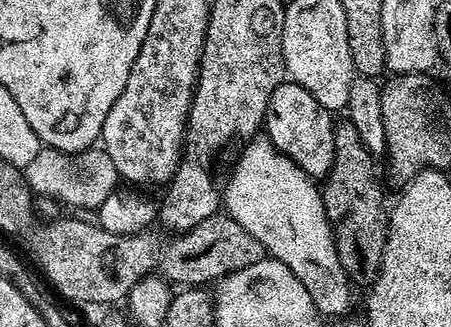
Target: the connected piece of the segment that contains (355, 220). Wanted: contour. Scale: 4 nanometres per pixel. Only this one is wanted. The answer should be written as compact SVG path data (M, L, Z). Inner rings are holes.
M348 119L334 128L335 159L331 171L320 186L323 207L333 228L335 247L339 251L339 263L345 276L354 286L372 286L383 263L383 251L389 234L389 214L381 181L377 178L374 154L363 147L359 133Z

